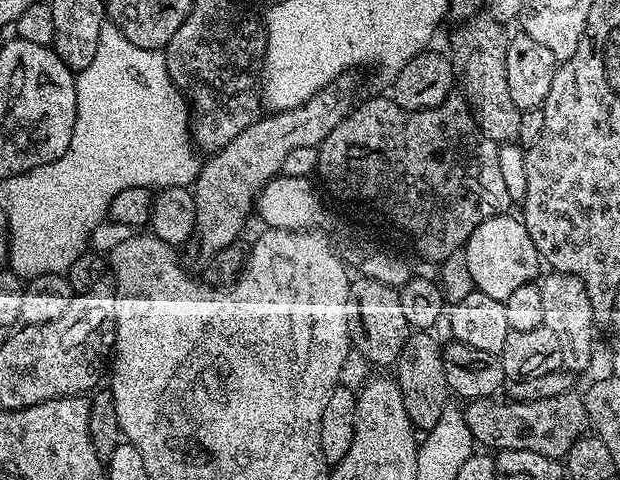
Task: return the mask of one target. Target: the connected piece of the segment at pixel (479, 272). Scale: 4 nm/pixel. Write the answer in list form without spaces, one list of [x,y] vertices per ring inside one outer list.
[[[512,213],[495,215],[482,221],[482,225],[478,225],[474,233],[470,233],[468,242],[462,248],[462,254],[473,288],[495,299],[510,297],[514,289],[533,282],[541,274],[542,260],[538,249],[534,241],[530,241],[530,233],[526,233],[524,222],[517,216],[515,219]]]

